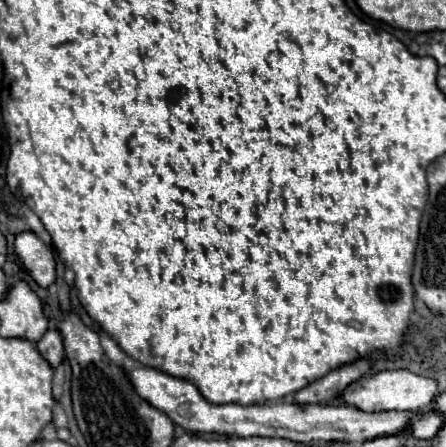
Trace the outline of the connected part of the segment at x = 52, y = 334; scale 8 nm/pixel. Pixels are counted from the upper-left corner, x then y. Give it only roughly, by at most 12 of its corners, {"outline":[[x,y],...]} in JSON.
{"outline":[[48,329],[36,347],[52,367],[64,359],[58,329]]}

